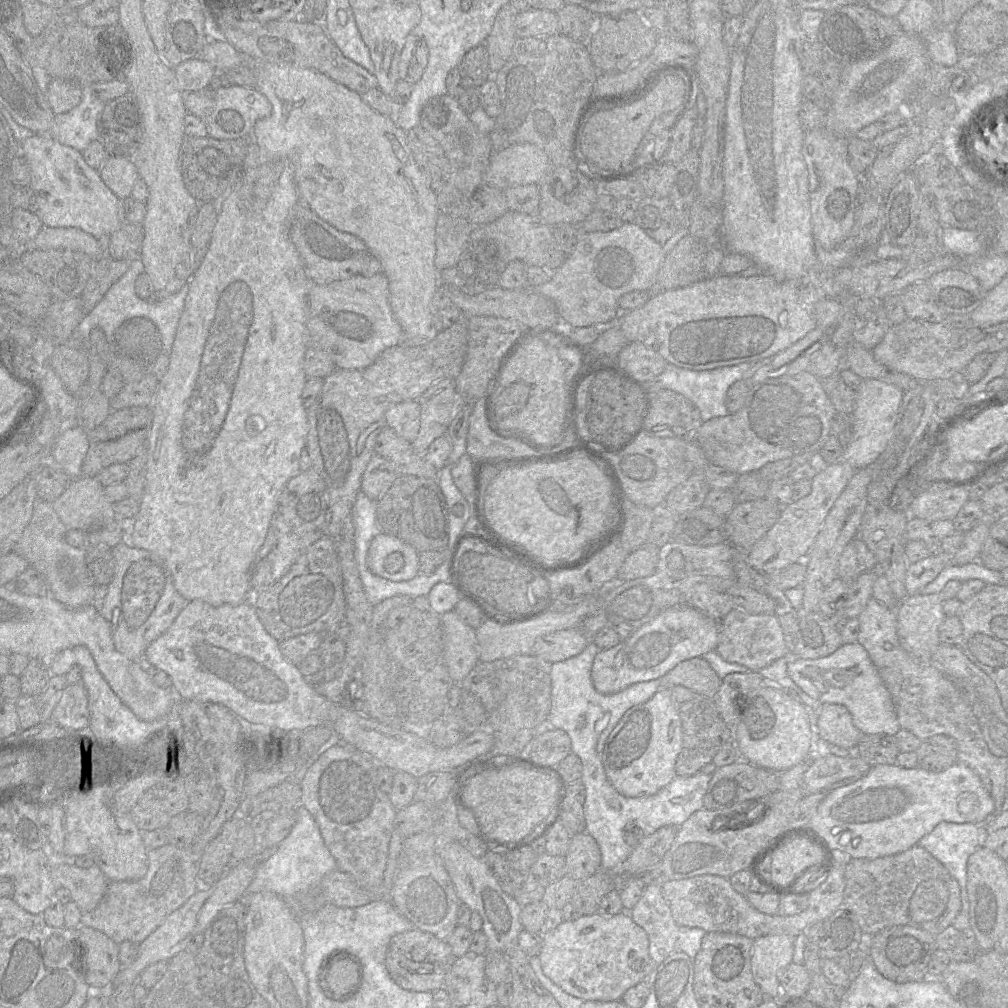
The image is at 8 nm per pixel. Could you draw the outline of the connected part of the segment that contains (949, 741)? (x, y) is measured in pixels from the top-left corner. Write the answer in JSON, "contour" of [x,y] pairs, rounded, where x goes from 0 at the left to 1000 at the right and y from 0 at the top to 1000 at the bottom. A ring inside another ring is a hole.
{"contour":[[[930,728],[915,734],[908,747],[910,761],[920,765],[934,766],[949,756],[949,737],[943,730]]]}

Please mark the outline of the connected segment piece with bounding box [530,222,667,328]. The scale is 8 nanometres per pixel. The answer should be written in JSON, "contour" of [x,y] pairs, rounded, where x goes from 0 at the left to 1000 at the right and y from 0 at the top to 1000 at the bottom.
{"contour":[[[621,220],[610,228],[587,230],[574,236],[561,260],[547,270],[547,276],[540,282],[526,286],[551,300],[554,311],[561,319],[560,324],[603,323],[610,319],[616,311],[613,298],[617,293],[627,289],[642,289],[652,280],[652,273],[661,253],[658,243],[647,237],[630,221]]]}

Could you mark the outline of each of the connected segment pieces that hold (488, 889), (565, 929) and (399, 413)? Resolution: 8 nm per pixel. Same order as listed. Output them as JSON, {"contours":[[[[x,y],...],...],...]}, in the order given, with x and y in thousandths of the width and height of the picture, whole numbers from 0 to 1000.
{"contours":[[[[434,831],[434,848],[437,850],[452,882],[453,888],[458,897],[464,898],[469,904],[473,905],[478,913],[478,924],[484,932],[484,943],[500,944],[508,937],[514,934],[515,927],[519,923],[516,913],[518,904],[517,898],[512,892],[504,888],[497,880],[496,874],[489,868],[488,864],[479,851],[470,850],[461,840],[452,834],[436,834]]],[[[622,904],[609,909],[599,909],[592,905],[578,908],[569,914],[560,914],[551,922],[539,926],[539,938],[535,949],[543,969],[562,985],[579,993],[615,993],[623,981],[643,971],[652,959],[644,947],[641,924],[629,915]]],[[[414,397],[400,398],[388,402],[382,409],[382,422],[409,439],[417,424],[417,403]]]]}

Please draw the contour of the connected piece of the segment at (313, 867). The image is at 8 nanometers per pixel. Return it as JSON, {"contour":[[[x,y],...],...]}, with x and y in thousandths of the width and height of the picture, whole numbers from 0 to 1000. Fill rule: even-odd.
{"contour":[[[301,799],[293,802],[293,811],[294,814],[287,828],[275,839],[272,847],[255,860],[244,888],[268,884],[283,894],[296,893],[312,884],[322,868],[334,863],[333,854],[323,840],[312,811]]]}

